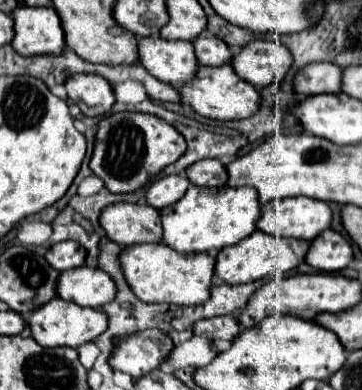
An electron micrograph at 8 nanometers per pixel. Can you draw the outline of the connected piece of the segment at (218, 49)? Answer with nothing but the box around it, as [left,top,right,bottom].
[193,34,231,66]

